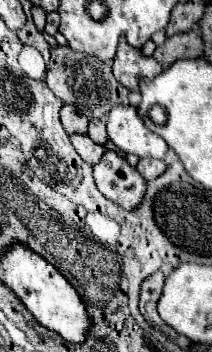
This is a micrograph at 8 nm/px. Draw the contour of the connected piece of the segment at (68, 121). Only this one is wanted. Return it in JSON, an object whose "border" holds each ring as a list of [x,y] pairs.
{"border":[[[70,104],[62,106],[60,120],[68,134],[86,134],[86,130],[88,130],[88,118],[82,116],[80,112],[76,112],[76,108],[72,108]]]}

